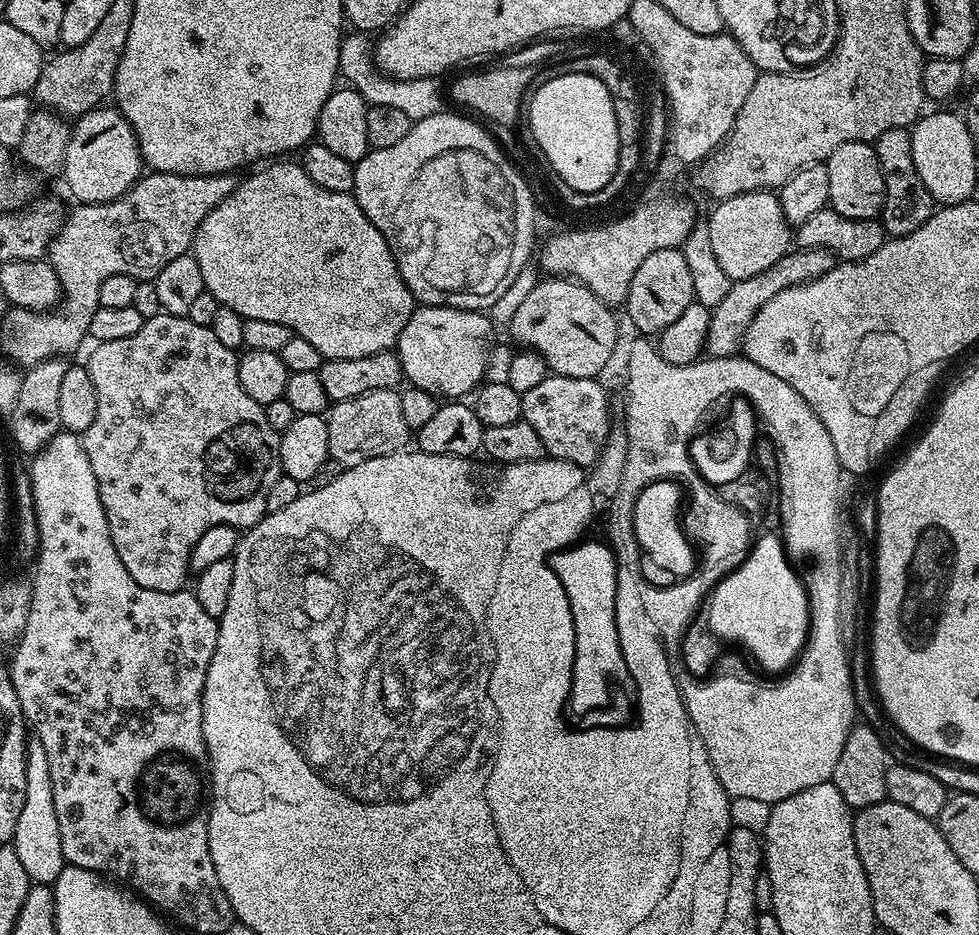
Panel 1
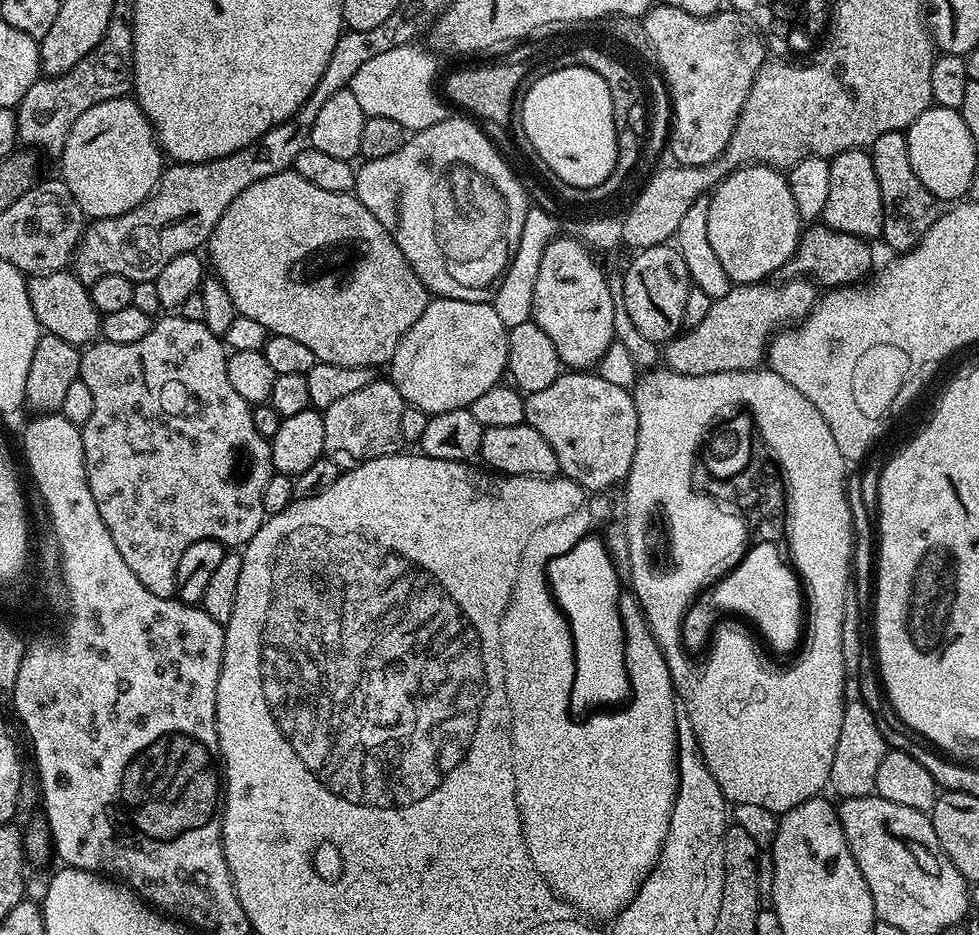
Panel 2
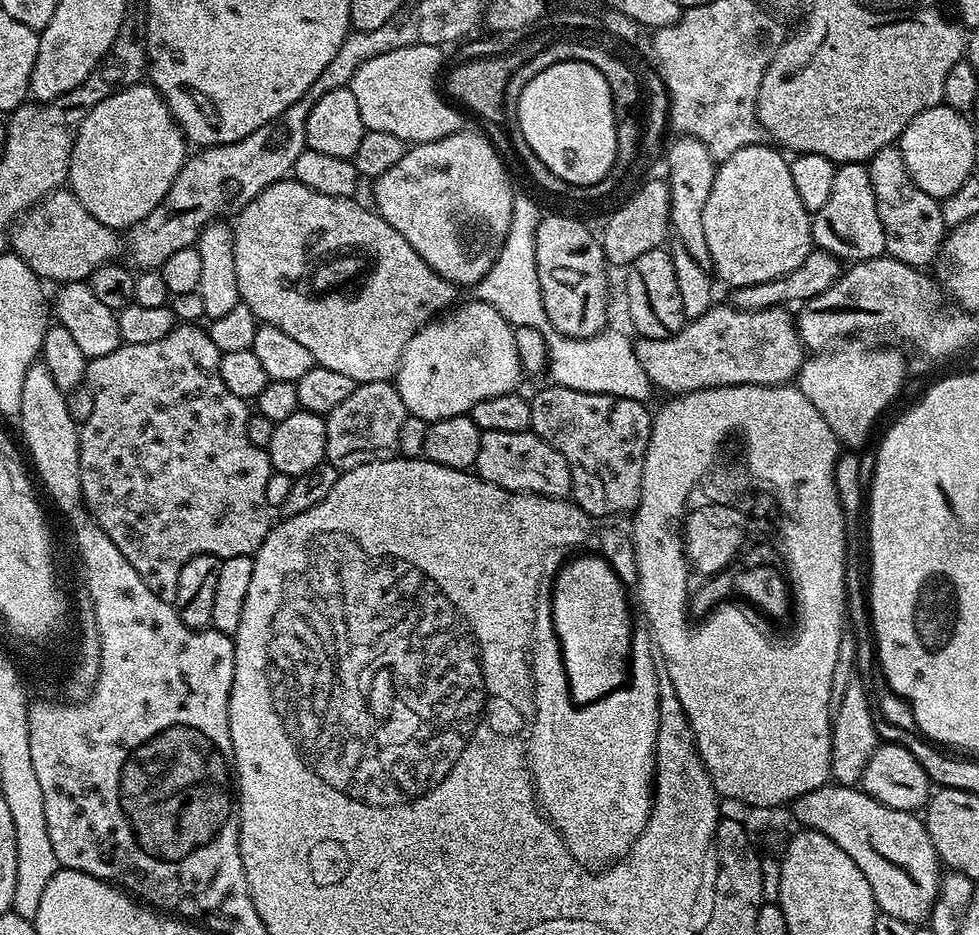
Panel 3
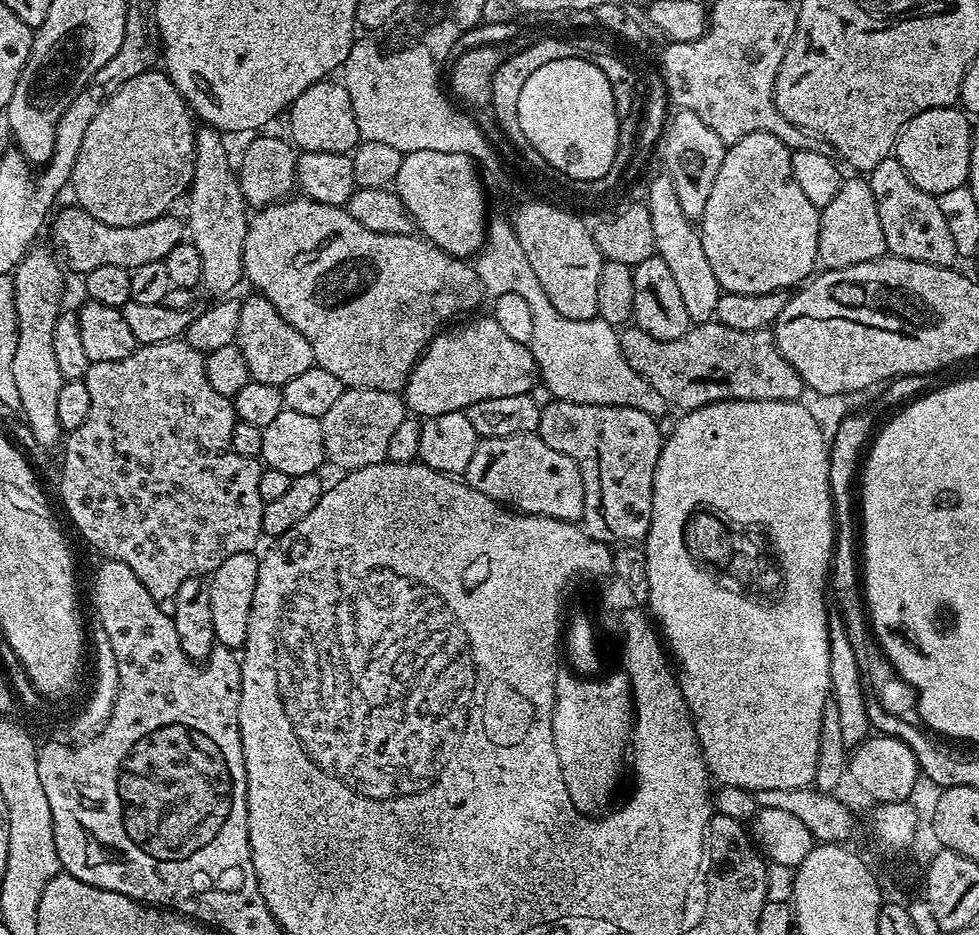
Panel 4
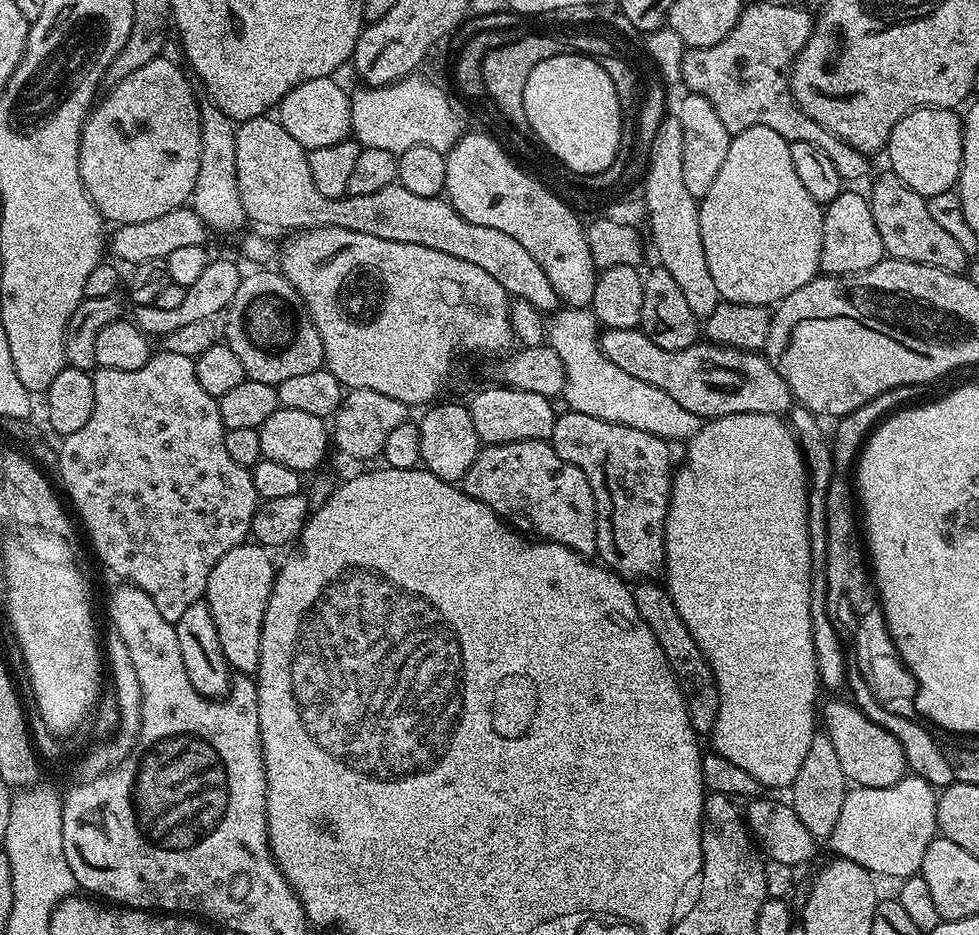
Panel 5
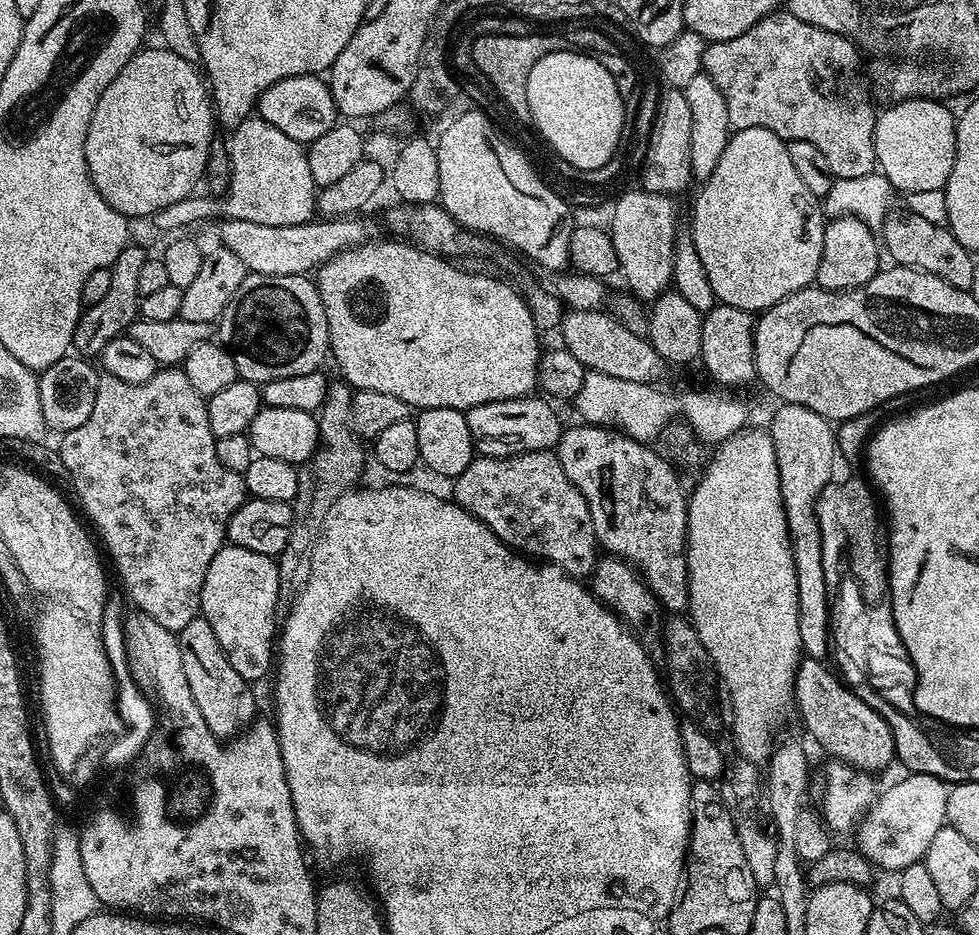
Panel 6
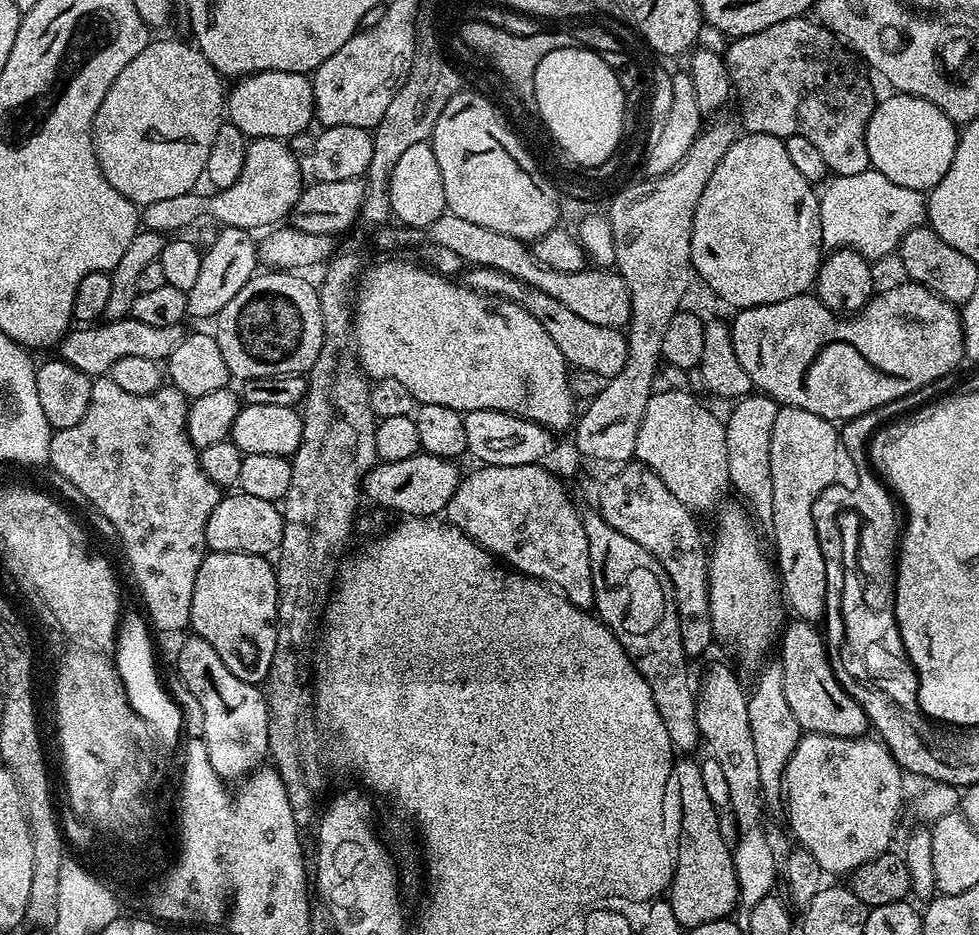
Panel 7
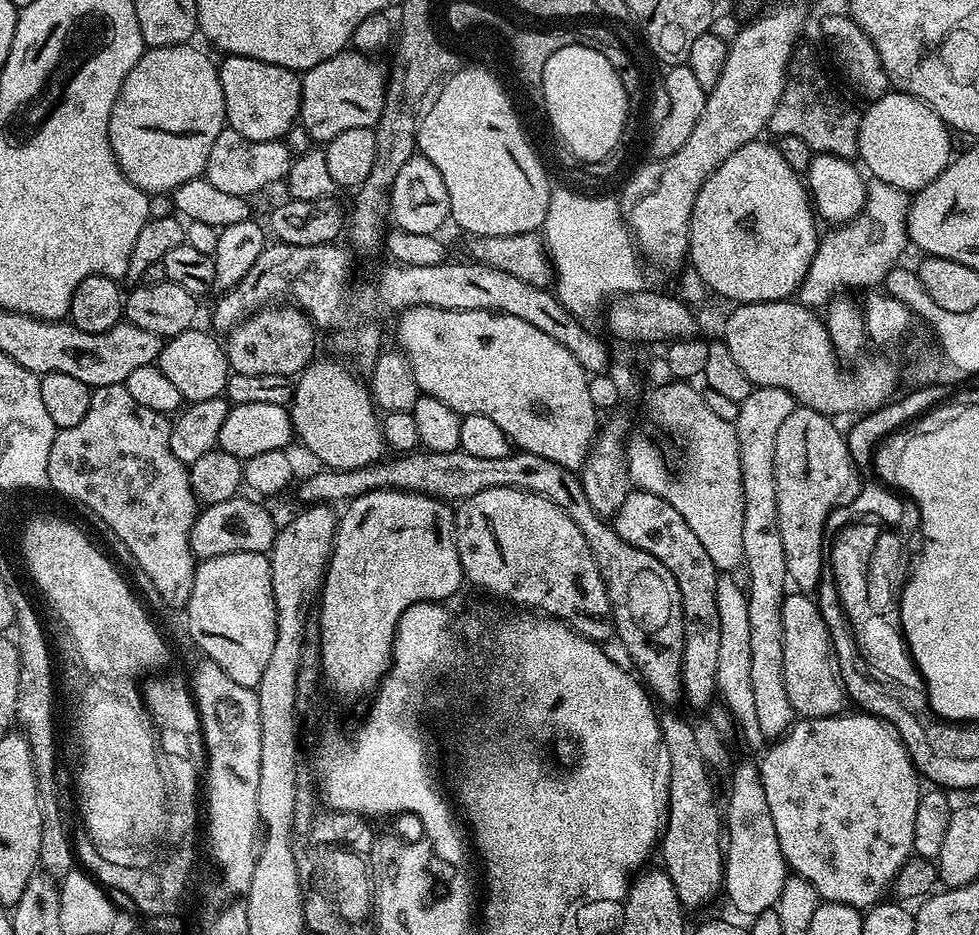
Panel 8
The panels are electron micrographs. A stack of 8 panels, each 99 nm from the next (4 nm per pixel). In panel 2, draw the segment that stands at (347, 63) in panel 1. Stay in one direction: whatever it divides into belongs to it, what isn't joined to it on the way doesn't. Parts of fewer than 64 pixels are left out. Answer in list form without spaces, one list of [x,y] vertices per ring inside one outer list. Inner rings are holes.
[[[411,44],[388,50],[378,58],[370,58],[369,62],[354,74],[349,88],[365,117],[391,118],[408,132],[428,129],[447,119],[448,110],[440,102],[438,80],[436,84],[437,57],[429,49],[426,51],[417,46]]]

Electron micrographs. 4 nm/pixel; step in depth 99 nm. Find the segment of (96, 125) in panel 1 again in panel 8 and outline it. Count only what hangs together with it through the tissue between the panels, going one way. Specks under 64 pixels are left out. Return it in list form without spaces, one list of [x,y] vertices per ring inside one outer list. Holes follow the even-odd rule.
[[[191,43],[148,48],[138,58],[134,70],[126,74],[122,90],[112,107],[108,123],[110,146],[118,166],[142,191],[149,194],[171,194],[182,182],[204,176],[210,149],[218,134],[226,130],[226,102],[222,98],[222,82],[217,61],[192,48]]]

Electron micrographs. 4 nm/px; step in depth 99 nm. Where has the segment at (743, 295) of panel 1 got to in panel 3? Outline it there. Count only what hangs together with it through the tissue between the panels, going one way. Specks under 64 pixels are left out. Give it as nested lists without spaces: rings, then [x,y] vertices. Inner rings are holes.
[[[727,302],[717,303],[710,310],[706,310],[706,314],[702,314],[696,320],[690,320],[685,323],[684,329],[678,334],[674,334],[670,338],[662,338],[655,340],[654,338],[646,338],[640,336],[635,341],[635,350],[638,356],[638,363],[642,366],[642,370],[649,376],[649,381],[657,389],[660,388],[664,394],[683,394],[685,392],[697,392],[698,390],[706,390],[707,388],[717,388],[718,386],[778,386],[779,384],[791,385],[793,381],[800,375],[800,367],[804,364],[806,359],[806,349],[800,343],[800,332],[796,329],[796,321],[793,313],[788,313],[787,307],[781,306],[778,308],[763,308],[762,310],[742,310],[741,308],[734,308]]]

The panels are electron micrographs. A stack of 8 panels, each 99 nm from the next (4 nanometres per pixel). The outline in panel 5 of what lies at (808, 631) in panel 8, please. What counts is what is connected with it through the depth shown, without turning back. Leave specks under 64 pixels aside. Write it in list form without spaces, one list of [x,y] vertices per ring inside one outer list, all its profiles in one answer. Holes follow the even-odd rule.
[[[828,700],[825,704],[823,701],[822,724],[828,737],[834,742],[834,751],[842,762],[846,778],[853,785],[862,788],[894,786],[906,776],[904,751],[898,738],[866,718],[864,711],[855,704],[844,700]]]

